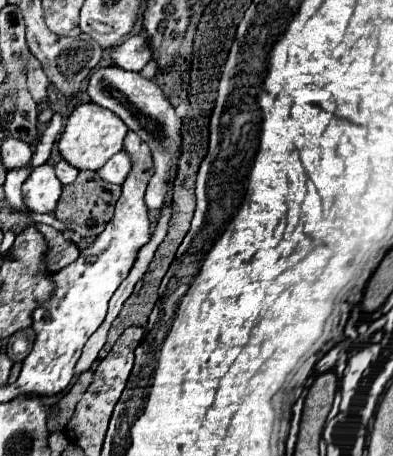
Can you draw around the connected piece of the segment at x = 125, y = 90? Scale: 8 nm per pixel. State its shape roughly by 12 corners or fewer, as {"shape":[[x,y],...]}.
{"shape":[[117,66],[87,92],[151,148],[145,202],[159,210],[179,164],[183,120],[153,80]]}

